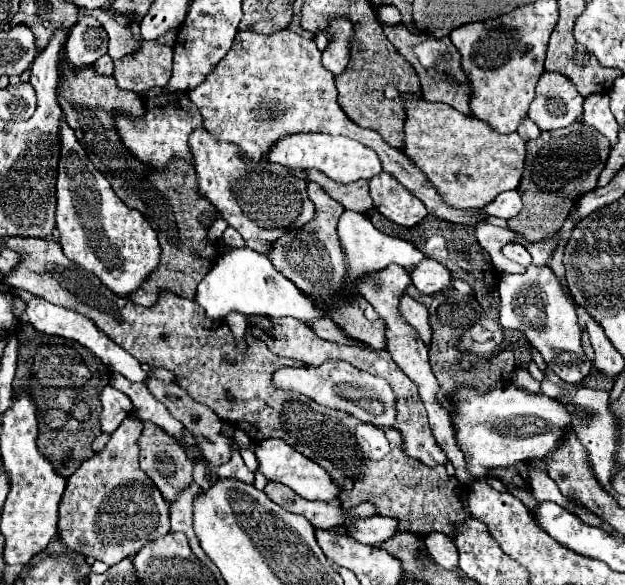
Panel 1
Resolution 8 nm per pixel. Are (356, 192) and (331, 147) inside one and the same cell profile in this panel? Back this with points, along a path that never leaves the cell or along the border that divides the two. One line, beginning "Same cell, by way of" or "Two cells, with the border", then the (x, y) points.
Two cells, with the border (305, 173), (308, 170), (317, 170), (324, 173), (329, 179), (337, 183), (343, 183), (343, 185), (356, 183), (360, 180), (369, 180)

